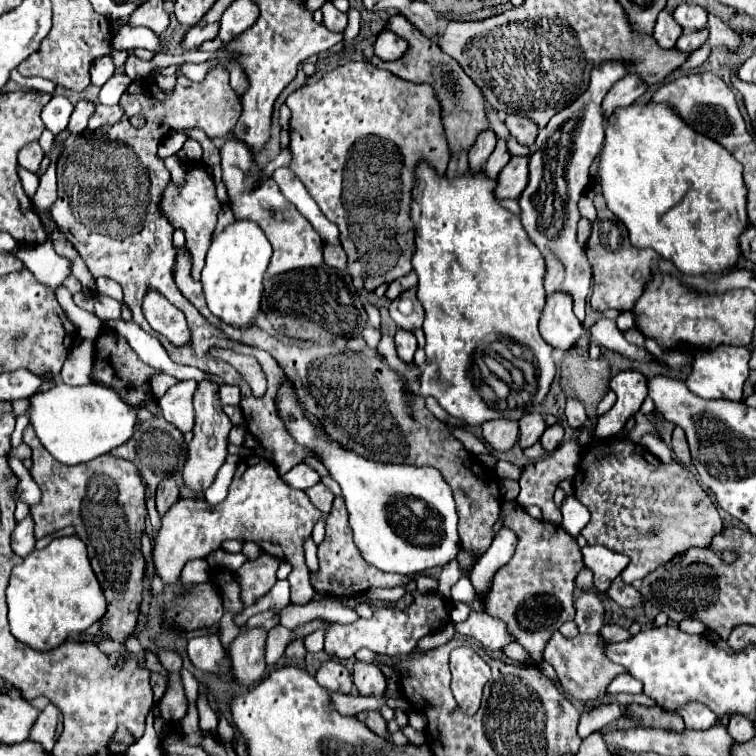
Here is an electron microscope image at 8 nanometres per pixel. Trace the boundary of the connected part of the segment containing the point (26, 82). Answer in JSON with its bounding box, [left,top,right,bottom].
[10,69,56,95]

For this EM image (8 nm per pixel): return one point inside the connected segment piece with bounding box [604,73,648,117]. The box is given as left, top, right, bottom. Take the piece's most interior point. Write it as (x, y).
(626, 91)

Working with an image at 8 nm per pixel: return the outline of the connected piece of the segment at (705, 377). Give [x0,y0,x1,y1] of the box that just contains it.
[686,345,750,401]

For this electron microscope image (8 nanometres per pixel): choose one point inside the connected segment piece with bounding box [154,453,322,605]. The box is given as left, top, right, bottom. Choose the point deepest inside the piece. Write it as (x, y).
(260, 507)

